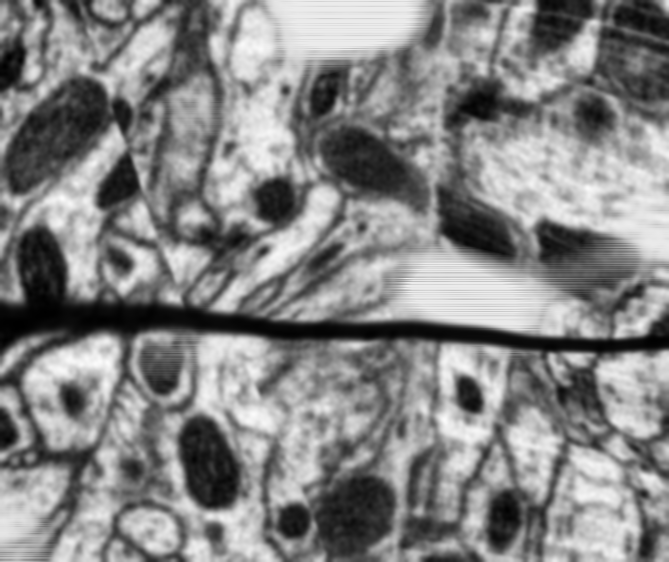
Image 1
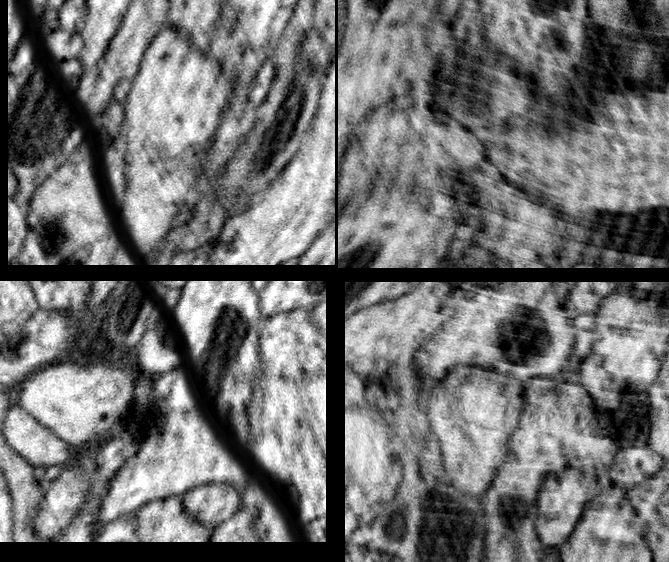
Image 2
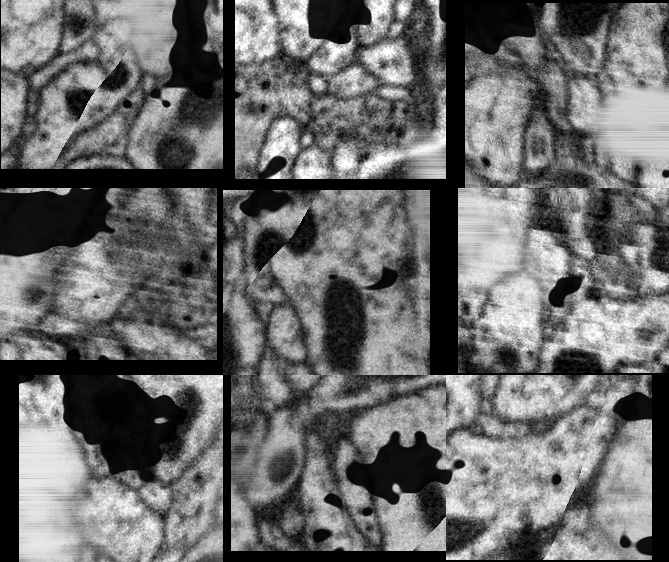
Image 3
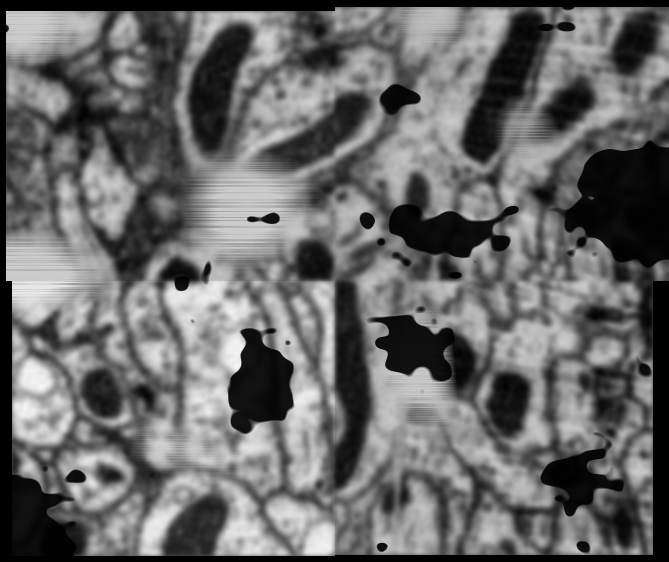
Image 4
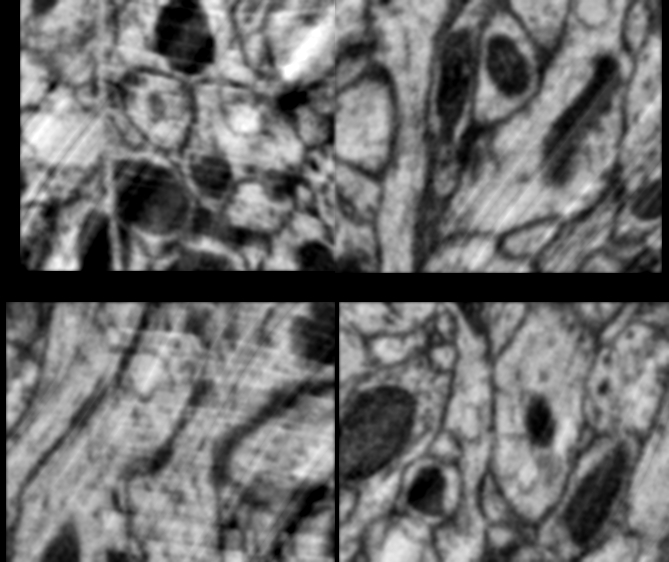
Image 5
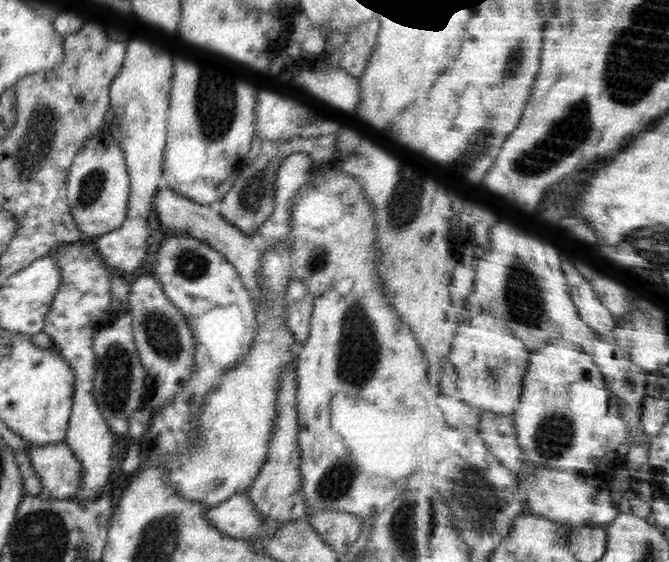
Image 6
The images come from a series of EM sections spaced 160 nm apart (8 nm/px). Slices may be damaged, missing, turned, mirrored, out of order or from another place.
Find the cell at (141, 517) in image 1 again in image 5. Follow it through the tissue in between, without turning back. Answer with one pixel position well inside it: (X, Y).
(531, 240)

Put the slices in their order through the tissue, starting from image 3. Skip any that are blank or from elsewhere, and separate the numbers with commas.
3, 4, 6, 5, 2, 1

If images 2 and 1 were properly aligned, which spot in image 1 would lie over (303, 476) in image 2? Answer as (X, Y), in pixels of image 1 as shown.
(303, 450)

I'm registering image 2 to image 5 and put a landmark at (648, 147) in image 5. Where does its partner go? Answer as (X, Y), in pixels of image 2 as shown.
(278, 412)

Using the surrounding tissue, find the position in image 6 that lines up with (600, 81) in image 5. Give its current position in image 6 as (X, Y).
(272, 360)

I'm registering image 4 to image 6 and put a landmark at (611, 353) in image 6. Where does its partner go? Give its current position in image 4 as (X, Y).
(558, 351)

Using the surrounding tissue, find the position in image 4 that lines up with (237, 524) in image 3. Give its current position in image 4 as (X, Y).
(16, 330)

